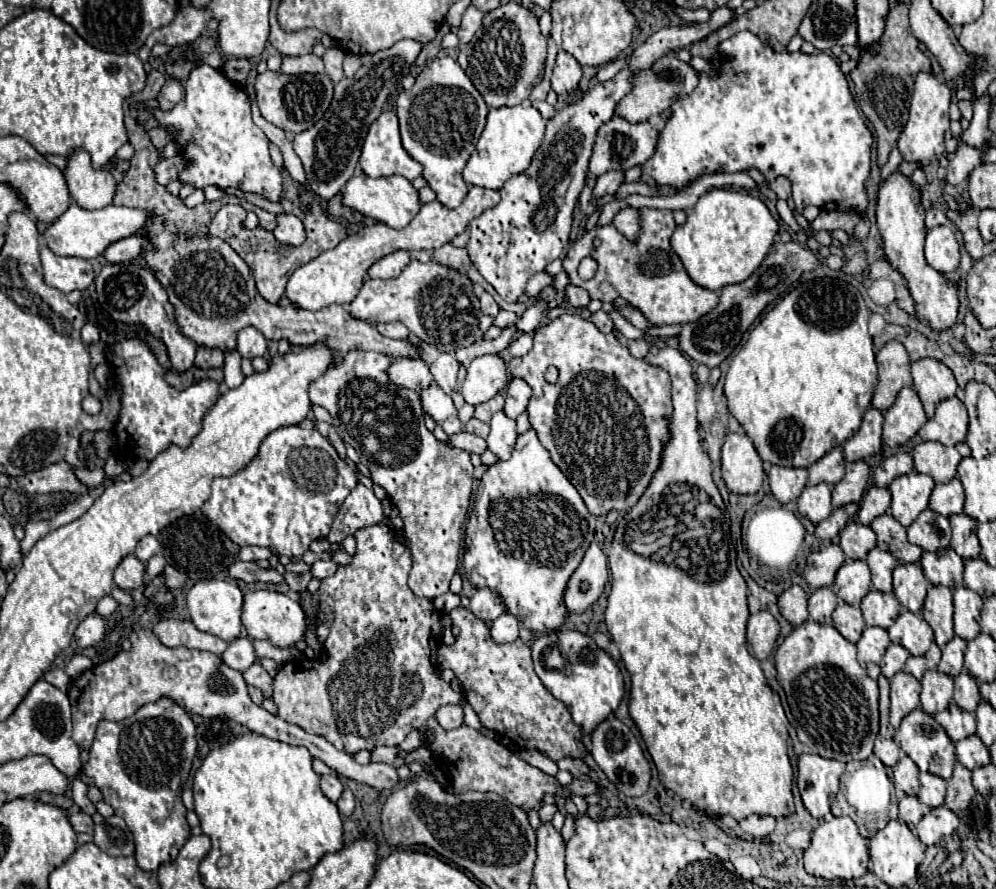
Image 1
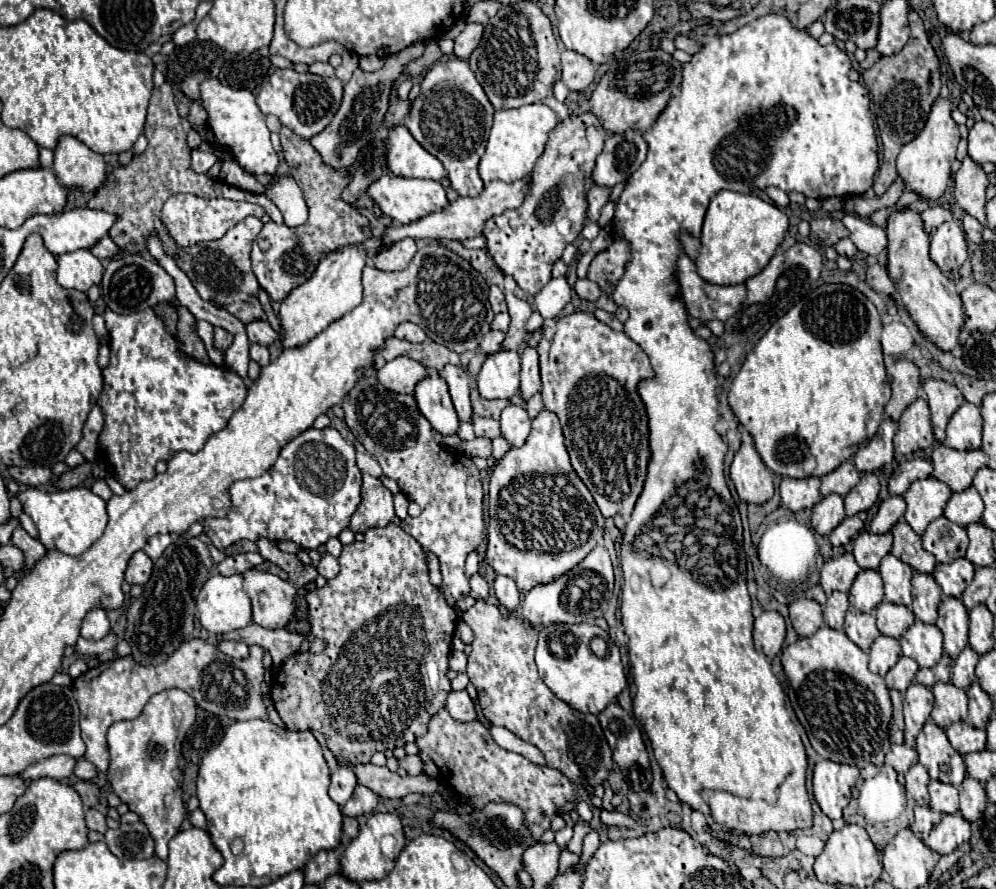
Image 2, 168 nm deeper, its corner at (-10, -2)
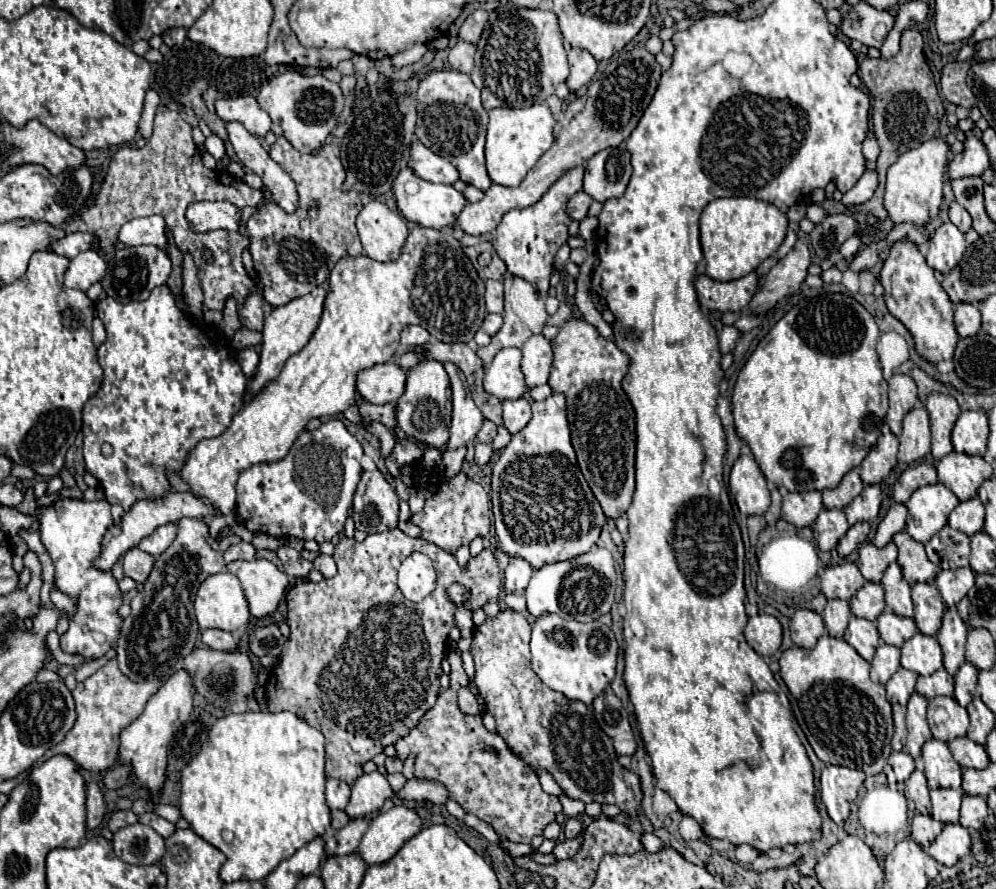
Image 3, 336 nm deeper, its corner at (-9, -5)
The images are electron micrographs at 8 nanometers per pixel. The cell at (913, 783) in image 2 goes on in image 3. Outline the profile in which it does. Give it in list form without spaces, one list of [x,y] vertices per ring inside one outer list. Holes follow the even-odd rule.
[[[918,765],[914,769],[914,773],[910,775],[910,779],[906,781],[906,797],[914,801],[916,805],[916,811],[920,811],[922,815],[928,815],[932,805],[930,805],[930,797],[928,797],[928,785],[926,785],[926,777],[924,777],[924,771],[922,767]]]

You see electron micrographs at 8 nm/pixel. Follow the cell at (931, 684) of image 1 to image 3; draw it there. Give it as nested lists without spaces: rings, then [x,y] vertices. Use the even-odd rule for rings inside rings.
[[[950,695],[932,697],[928,701],[928,725],[936,739],[950,741],[956,737],[964,737],[970,721],[968,711]]]

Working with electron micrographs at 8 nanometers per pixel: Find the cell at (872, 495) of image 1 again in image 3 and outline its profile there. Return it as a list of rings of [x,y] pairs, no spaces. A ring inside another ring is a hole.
[[[894,503],[894,505],[888,509],[886,517],[880,521],[872,543],[874,543],[876,547],[884,547],[886,543],[890,543],[896,533],[904,531],[904,527],[906,527],[906,517],[908,517],[906,505]]]

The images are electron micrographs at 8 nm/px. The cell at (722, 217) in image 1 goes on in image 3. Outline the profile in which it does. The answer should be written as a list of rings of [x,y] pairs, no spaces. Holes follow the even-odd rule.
[[[754,197],[714,199],[700,217],[700,243],[706,259],[706,275],[714,281],[734,281],[758,269],[784,241],[788,219],[774,205]]]

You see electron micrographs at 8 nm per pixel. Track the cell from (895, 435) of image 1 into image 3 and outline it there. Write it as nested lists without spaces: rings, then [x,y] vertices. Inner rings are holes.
[[[914,407],[904,417],[898,461],[916,463],[930,453],[930,419],[924,407]]]

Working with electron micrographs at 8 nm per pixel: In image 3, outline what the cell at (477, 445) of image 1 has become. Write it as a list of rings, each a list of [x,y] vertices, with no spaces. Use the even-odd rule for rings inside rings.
[[[476,443],[474,449],[476,449],[476,463],[478,465],[486,465],[492,459],[492,455],[494,455],[492,447],[486,445],[486,443]]]

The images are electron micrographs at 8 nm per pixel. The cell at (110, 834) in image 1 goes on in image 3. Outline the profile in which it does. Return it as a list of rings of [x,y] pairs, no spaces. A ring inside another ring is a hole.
[[[134,823],[114,833],[114,853],[132,865],[152,865],[164,855],[164,839],[148,825]]]

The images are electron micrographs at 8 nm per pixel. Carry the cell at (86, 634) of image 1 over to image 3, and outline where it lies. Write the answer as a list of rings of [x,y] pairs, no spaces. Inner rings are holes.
[[[58,499],[54,505],[42,509],[40,517],[40,541],[48,549],[54,565],[56,565],[56,579],[54,585],[62,589],[64,593],[78,599],[78,613],[70,621],[68,631],[60,637],[60,647],[66,653],[80,653],[86,659],[96,659],[104,655],[112,643],[118,639],[122,619],[118,617],[118,607],[122,605],[122,593],[118,589],[118,581],[112,577],[112,573],[102,573],[92,569],[92,561],[96,559],[96,553],[100,553],[100,541],[106,533],[106,529],[112,525],[110,515],[110,503],[108,501],[84,501],[84,499]]]

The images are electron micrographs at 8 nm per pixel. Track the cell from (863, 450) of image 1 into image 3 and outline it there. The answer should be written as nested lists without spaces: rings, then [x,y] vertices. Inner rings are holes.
[[[884,427],[882,435],[878,437],[878,443],[870,449],[870,453],[858,467],[862,481],[868,485],[880,483],[896,465],[896,453],[898,453],[898,437],[888,427]]]

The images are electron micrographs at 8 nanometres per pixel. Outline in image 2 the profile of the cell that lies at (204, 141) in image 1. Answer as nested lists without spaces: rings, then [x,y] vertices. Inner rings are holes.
[[[209,78],[201,84],[201,102],[209,114],[209,128],[215,132],[219,144],[231,148],[237,164],[249,174],[275,174],[277,172],[277,152],[269,140],[269,128],[265,126],[265,114],[259,110],[255,96],[247,90],[233,90],[223,86],[219,80]]]

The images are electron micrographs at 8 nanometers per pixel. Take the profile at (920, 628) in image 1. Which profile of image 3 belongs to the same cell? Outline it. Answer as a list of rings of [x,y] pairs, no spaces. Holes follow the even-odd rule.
[[[916,633],[902,645],[902,667],[918,675],[932,675],[942,669],[942,649],[936,637]]]

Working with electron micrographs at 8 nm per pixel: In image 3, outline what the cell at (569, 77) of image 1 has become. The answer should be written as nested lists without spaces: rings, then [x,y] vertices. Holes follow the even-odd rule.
[[[570,49],[568,51],[568,63],[570,63],[570,75],[566,79],[566,85],[572,93],[584,89],[590,79],[596,75],[596,59],[586,49]]]

